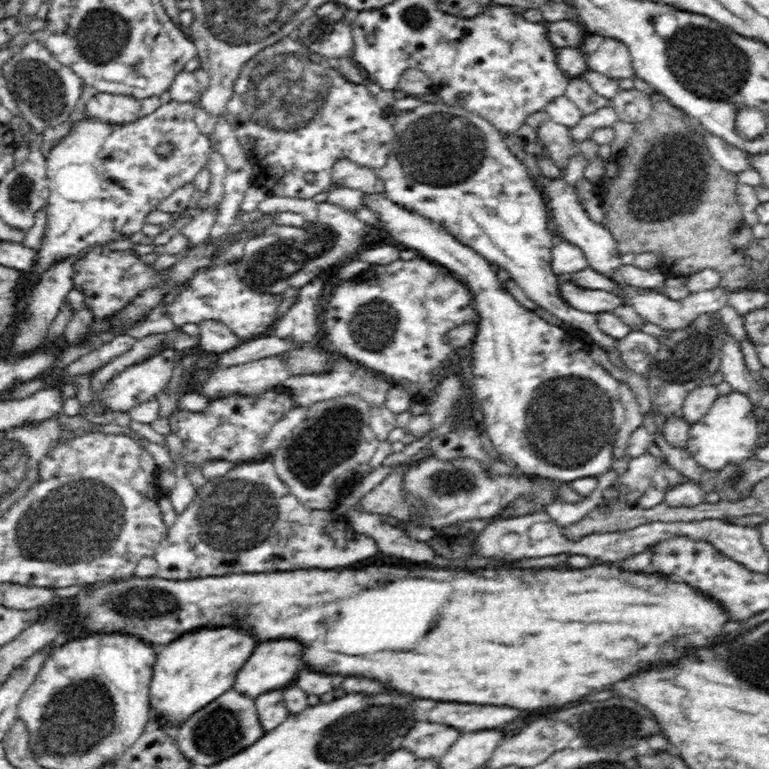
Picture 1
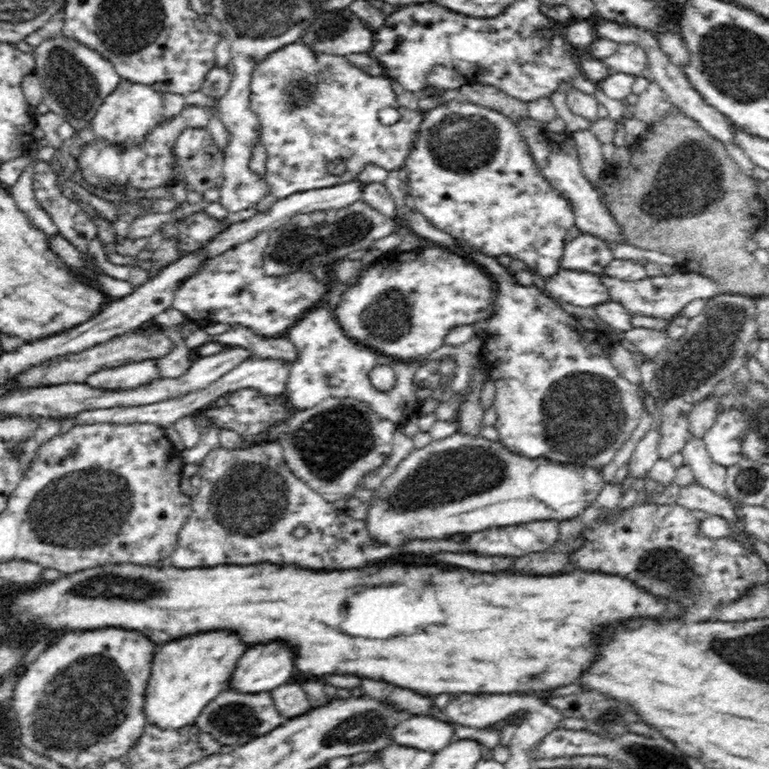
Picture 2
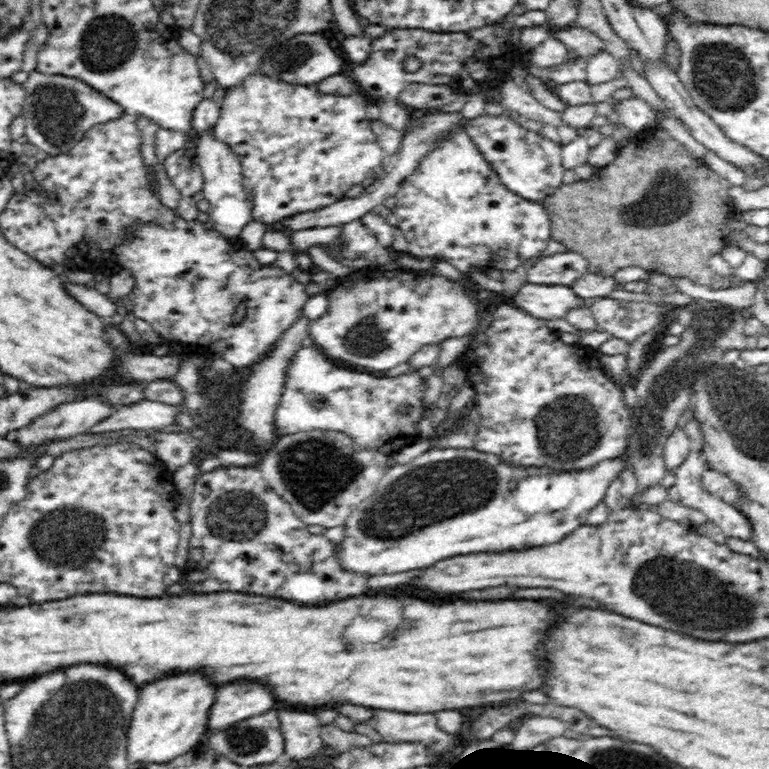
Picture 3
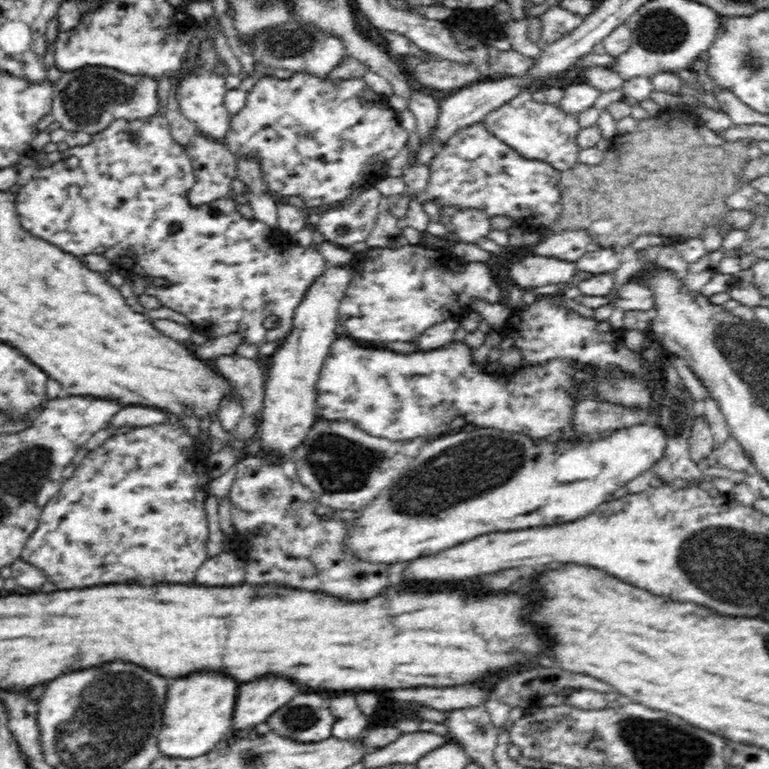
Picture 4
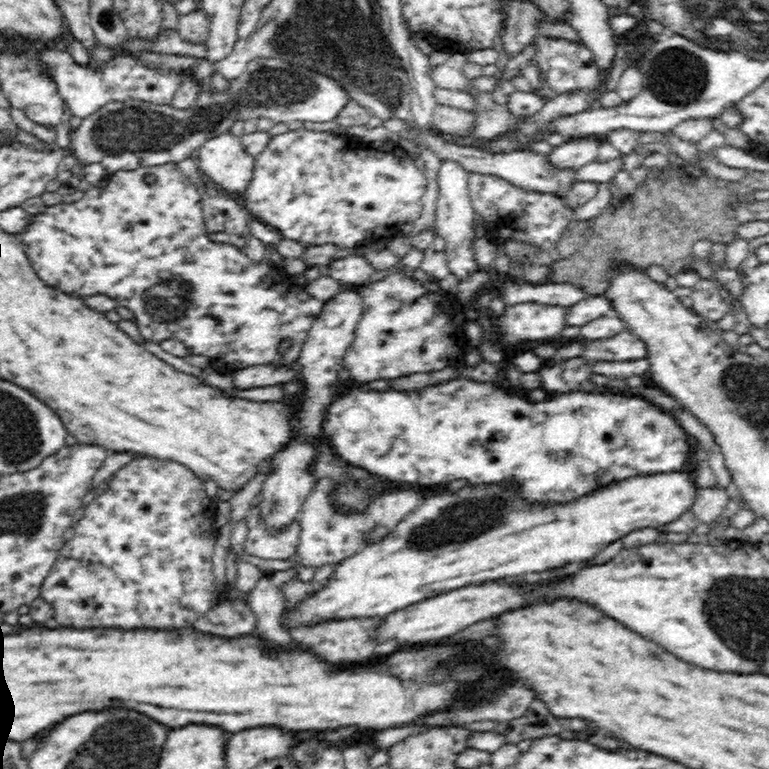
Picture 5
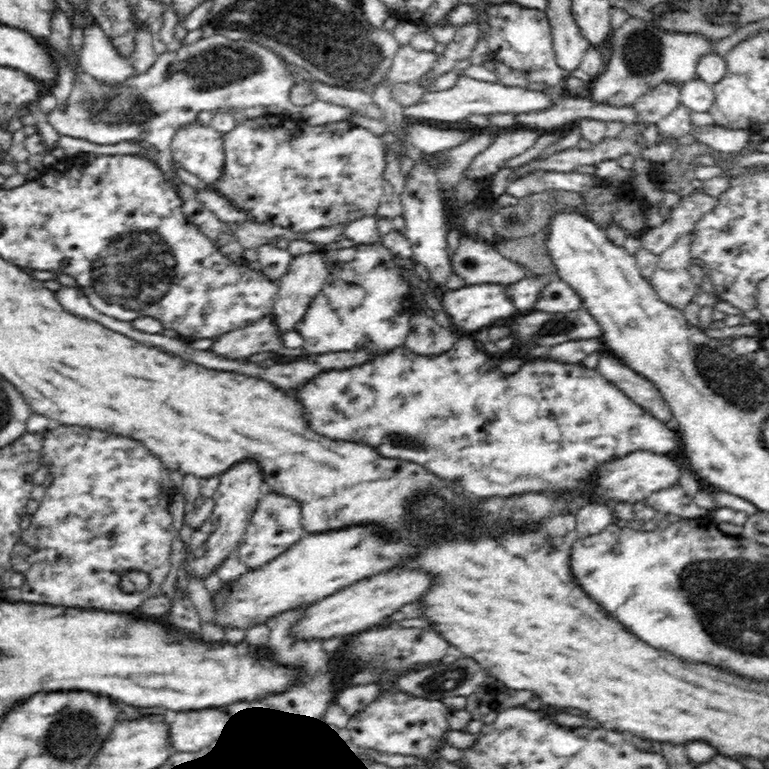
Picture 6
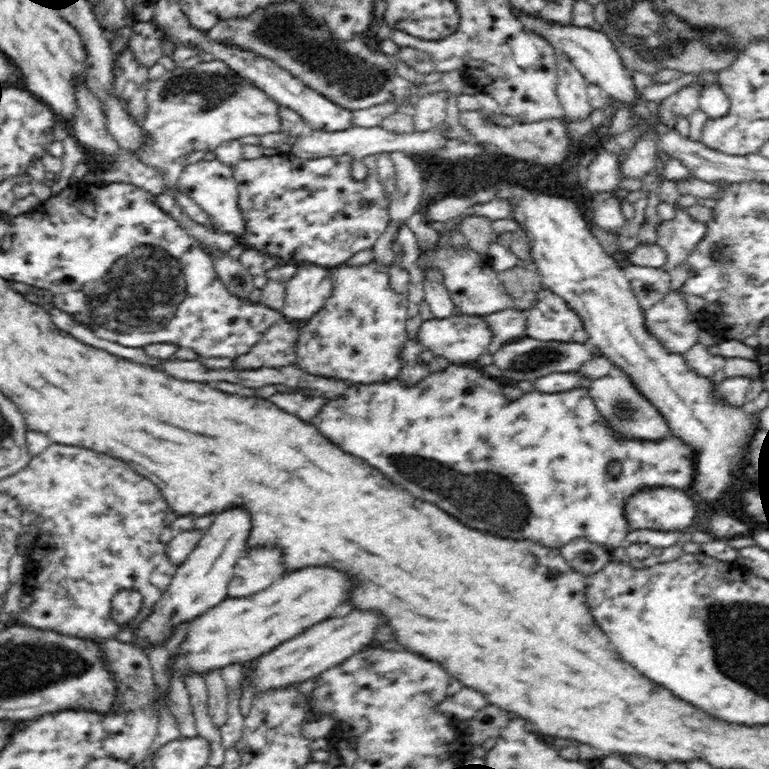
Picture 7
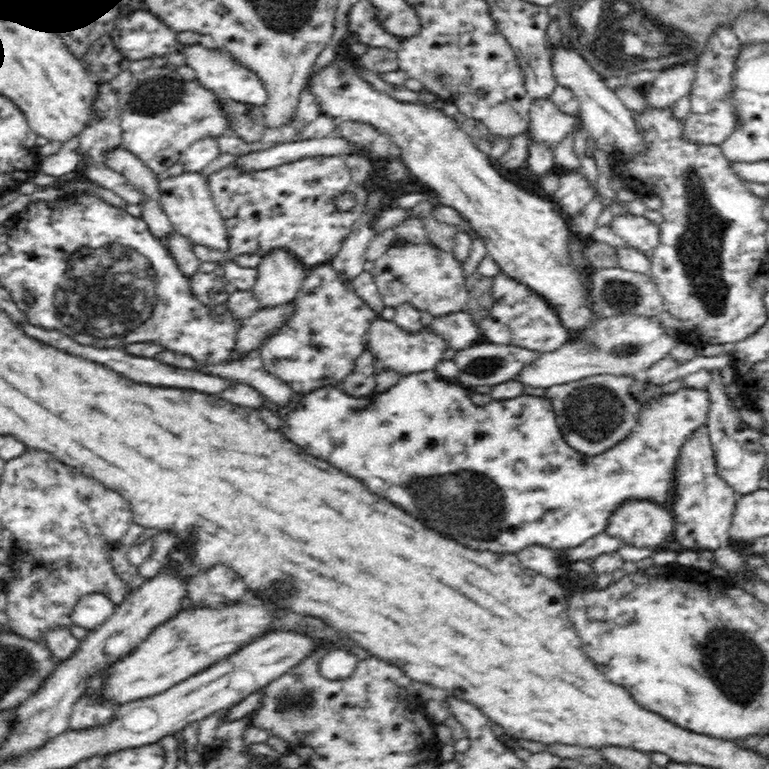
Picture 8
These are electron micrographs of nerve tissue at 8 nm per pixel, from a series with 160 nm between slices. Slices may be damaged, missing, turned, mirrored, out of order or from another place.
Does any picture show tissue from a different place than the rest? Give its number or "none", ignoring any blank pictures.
none

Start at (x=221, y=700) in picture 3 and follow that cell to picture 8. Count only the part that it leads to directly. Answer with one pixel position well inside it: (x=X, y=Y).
(x=140, y=766)

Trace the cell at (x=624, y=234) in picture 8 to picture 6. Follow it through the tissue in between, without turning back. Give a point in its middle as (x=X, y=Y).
(x=683, y=218)

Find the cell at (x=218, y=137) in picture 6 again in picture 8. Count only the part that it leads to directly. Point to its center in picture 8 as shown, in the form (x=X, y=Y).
(x=187, y=200)

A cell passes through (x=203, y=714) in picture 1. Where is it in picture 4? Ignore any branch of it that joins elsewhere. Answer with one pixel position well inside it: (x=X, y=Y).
(x=309, y=720)

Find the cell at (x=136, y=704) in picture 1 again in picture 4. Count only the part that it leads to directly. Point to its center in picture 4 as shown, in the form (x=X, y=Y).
(x=117, y=709)

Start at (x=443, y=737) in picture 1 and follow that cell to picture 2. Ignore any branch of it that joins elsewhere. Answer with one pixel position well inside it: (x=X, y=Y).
(x=430, y=734)

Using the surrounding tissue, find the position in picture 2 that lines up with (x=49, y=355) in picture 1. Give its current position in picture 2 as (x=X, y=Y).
(x=65, y=333)

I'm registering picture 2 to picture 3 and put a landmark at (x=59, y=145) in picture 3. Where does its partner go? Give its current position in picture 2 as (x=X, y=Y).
(x=80, y=124)

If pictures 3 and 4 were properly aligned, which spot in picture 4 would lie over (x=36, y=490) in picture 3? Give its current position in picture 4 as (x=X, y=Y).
(x=68, y=472)

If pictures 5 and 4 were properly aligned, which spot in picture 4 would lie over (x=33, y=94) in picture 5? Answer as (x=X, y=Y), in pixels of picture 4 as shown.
(x=19, y=61)

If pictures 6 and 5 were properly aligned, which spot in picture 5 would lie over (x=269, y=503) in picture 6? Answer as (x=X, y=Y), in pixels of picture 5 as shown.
(x=308, y=534)

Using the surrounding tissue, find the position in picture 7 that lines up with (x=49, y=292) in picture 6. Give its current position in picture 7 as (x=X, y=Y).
(x=50, y=309)

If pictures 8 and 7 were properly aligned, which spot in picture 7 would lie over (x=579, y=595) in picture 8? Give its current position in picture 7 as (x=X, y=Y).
(x=612, y=597)

